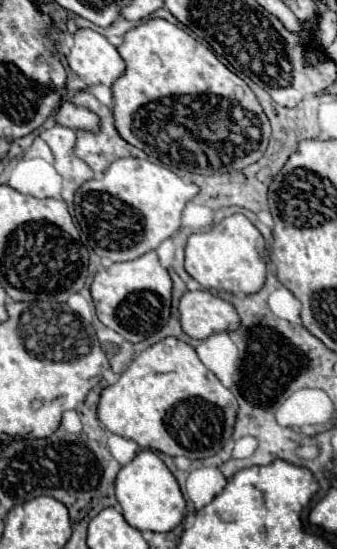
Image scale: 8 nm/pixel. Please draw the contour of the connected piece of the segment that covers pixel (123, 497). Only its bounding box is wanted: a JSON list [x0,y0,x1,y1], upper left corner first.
[115,451,185,531]

